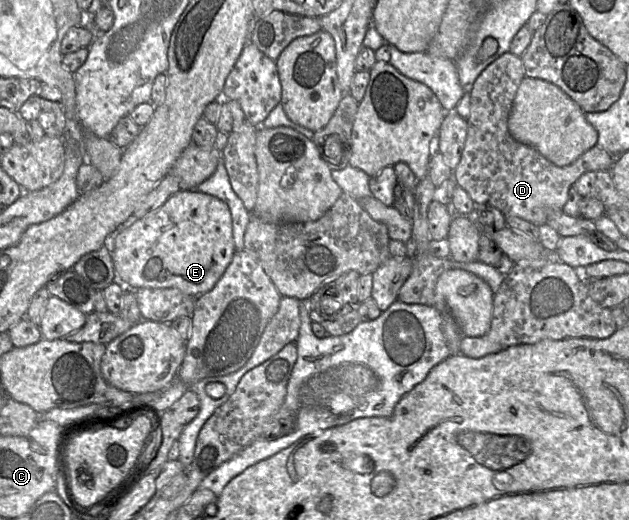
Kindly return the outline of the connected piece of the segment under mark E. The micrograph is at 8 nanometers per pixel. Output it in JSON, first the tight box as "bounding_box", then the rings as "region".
{"bounding_box":[111,189,235,297],"region":[[[195,189],[179,190],[159,209],[138,219],[119,234],[111,256],[115,273],[121,277],[128,289],[177,288],[187,295],[198,297],[214,288],[235,252],[232,217],[228,205],[213,195]]]}

